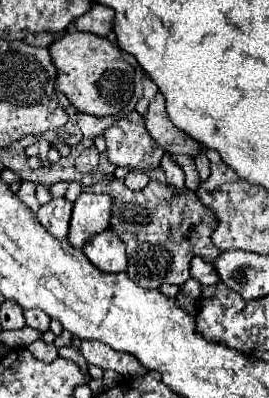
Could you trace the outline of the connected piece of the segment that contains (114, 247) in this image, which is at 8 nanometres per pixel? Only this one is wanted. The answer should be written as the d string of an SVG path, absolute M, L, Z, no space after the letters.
M105 228L103 232L89 238L83 246L83 254L103 272L125 272L127 270L125 246L111 228Z

